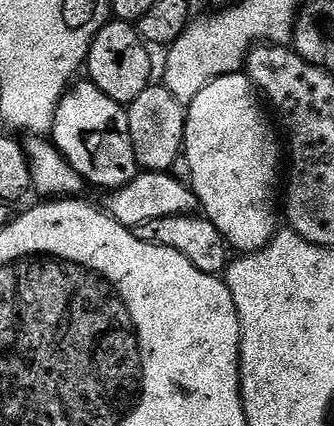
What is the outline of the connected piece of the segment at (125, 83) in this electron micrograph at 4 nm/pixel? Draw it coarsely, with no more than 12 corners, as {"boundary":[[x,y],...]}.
{"boundary":[[111,20],[84,63],[104,96],[132,103],[154,62],[131,23]]}

